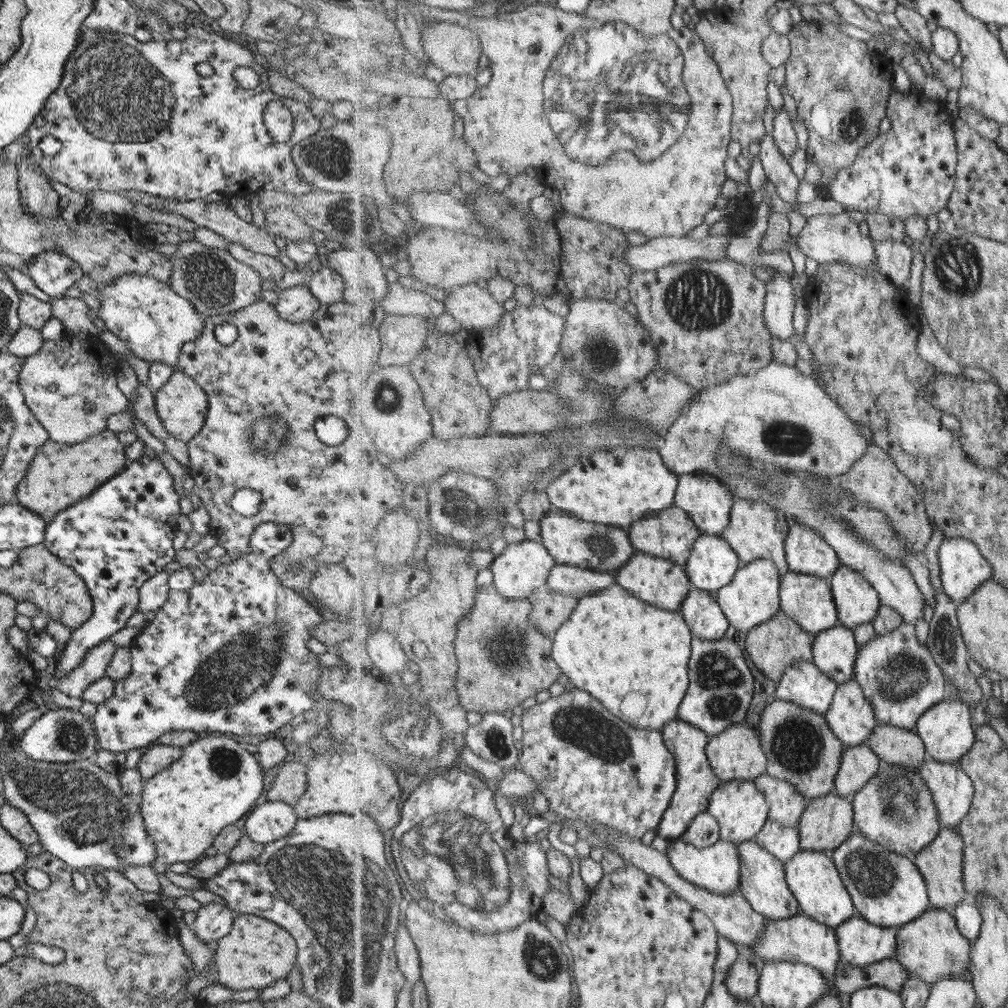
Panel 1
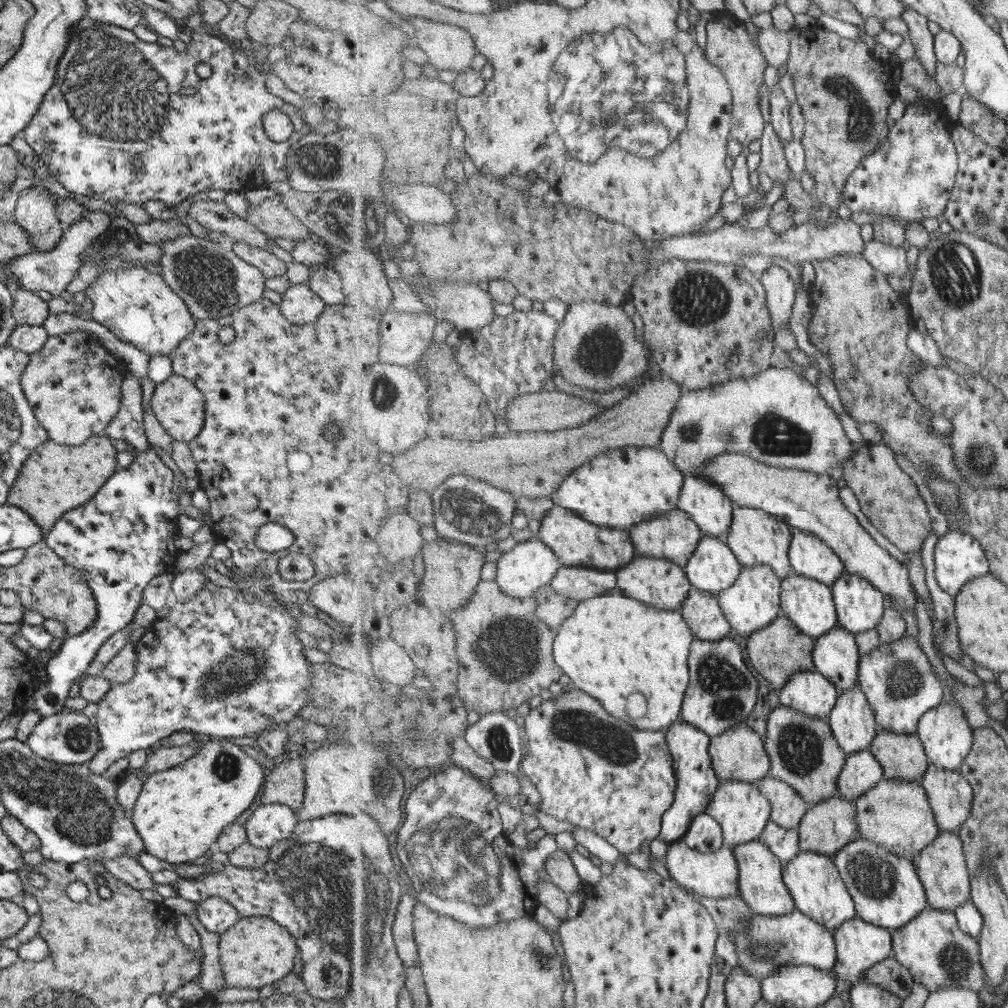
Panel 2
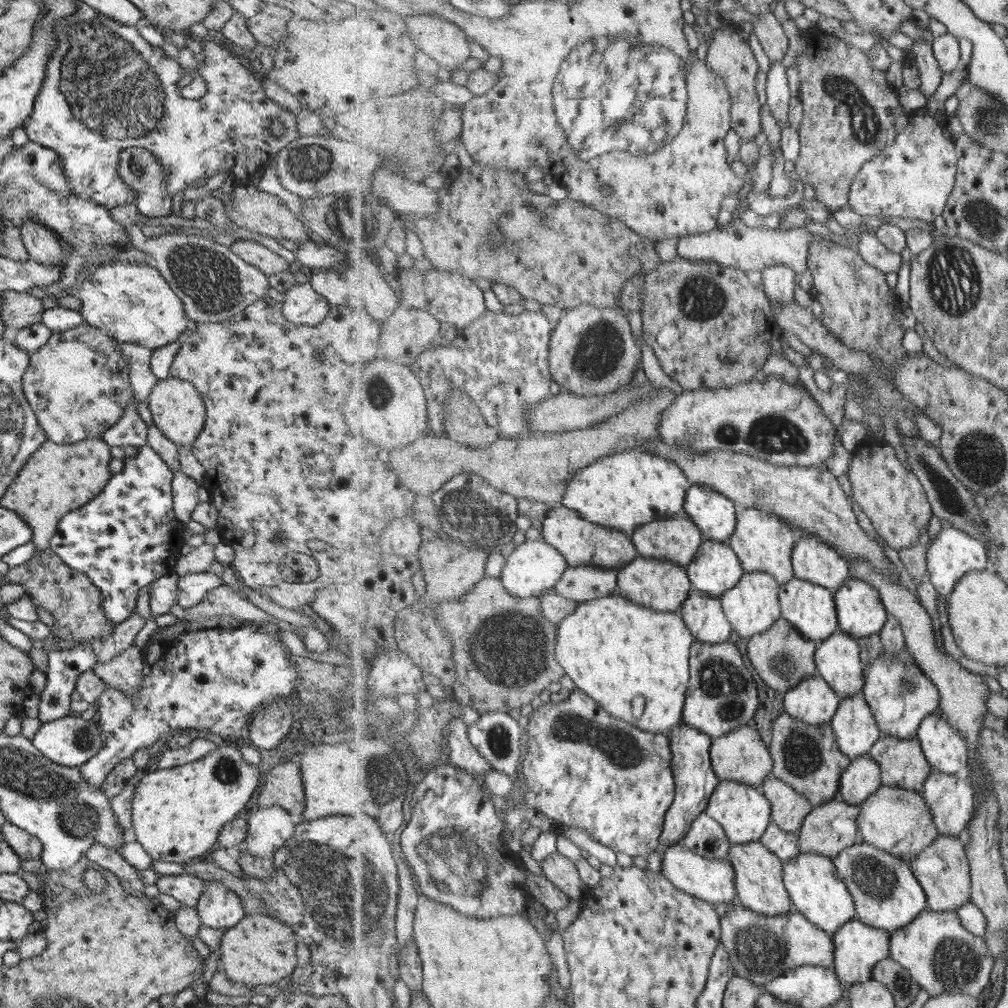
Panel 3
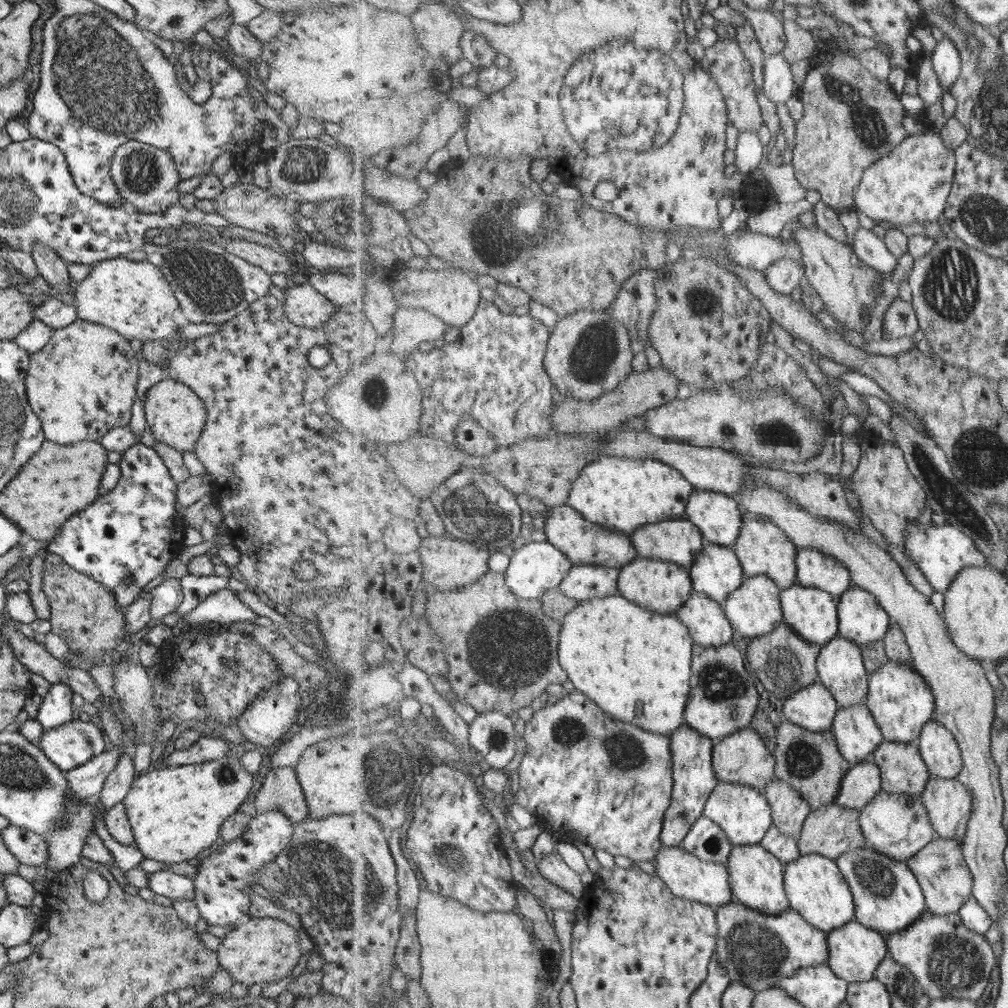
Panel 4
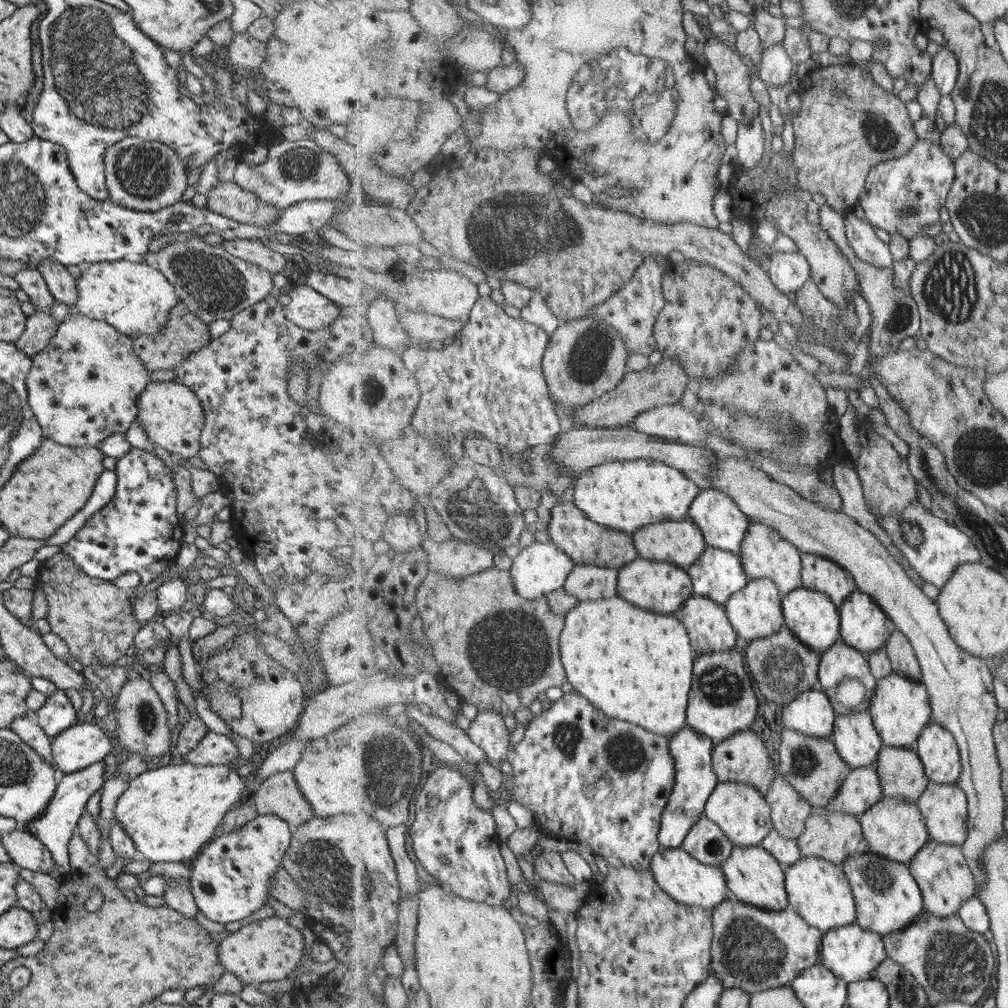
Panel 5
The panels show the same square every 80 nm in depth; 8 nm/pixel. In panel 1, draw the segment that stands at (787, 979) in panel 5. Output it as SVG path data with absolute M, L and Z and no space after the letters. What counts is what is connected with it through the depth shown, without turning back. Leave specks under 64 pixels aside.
M804 912L786 919L767 921L760 941L751 949L756 956L760 956L764 964L775 960L808 964L829 978L836 978L836 972L841 966L840 943L836 927L813 920L813 917L809 917Z

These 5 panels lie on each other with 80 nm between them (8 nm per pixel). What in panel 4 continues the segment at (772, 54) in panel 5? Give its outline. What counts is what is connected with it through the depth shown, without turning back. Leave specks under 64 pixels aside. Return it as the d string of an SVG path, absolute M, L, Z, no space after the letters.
M782 53L764 58L763 89L775 104L787 102L797 88L793 82L791 63Z

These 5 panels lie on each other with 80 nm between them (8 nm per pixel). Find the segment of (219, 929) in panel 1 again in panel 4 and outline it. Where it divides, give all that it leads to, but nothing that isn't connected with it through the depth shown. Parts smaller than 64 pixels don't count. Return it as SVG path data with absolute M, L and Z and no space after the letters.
M268 810L259 812L255 817L251 817L246 824L246 829L236 838L225 841L218 853L212 853L207 858L202 858L196 866L196 873L192 883L195 888L193 891L193 902L197 907L199 917L209 925L225 926L228 924L238 924L241 922L249 908L249 892L251 884L256 879L256 872L265 864L275 860L276 856L287 846L291 840L294 824L278 810Z

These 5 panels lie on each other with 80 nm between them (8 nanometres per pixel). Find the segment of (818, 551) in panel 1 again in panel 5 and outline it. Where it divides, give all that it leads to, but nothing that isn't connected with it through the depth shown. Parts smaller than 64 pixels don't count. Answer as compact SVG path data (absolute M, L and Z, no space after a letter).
M802 552L802 560L803 587L824 592L838 607L858 590L853 573L833 559Z

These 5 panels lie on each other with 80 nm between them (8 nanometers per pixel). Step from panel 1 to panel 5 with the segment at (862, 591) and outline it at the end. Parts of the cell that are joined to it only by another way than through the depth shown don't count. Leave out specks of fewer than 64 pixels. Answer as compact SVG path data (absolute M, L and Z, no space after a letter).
M855 591L840 609L841 641L861 653L873 653L886 647L896 625L874 598Z

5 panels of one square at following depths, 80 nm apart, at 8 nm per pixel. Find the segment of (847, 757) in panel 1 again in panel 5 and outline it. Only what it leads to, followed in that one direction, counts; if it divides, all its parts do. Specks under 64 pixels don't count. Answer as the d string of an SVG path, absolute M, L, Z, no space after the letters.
M876 764L852 769L835 799L825 807L831 812L843 812L859 817L884 798L884 788Z

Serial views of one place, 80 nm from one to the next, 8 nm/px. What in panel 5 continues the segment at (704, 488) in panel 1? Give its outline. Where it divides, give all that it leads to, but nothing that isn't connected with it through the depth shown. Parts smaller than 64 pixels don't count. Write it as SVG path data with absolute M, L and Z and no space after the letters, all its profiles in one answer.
M709 488L702 490L689 509L689 518L701 527L708 545L739 554L751 525L748 517L727 493Z

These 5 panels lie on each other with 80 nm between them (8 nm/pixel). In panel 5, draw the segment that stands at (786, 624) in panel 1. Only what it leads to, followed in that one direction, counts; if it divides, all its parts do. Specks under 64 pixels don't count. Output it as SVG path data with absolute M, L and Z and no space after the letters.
M787 626L777 635L751 641L743 645L748 671L758 683L758 688L767 702L785 706L803 693L818 687L822 654L803 645Z

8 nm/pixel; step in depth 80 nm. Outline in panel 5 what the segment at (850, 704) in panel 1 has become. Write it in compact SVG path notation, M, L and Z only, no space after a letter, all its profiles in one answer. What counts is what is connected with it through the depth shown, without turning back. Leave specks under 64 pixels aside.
M851 711L836 718L832 736L841 756L852 769L869 767L877 761L884 739L868 712Z

